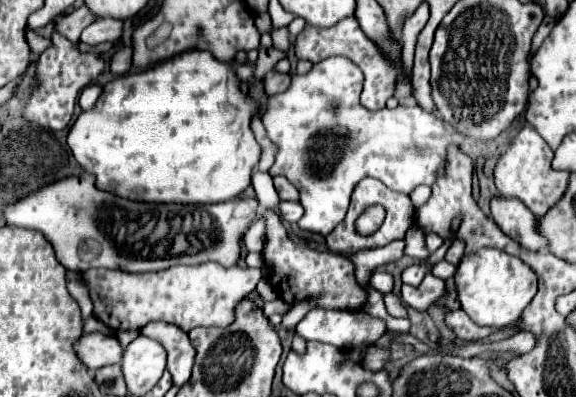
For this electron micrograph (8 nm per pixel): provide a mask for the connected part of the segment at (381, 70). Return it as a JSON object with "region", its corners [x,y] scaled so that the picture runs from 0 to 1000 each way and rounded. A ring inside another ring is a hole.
{"region":[[[616,43],[595,48],[592,58],[571,68],[571,73],[550,73],[550,68],[530,68],[516,103],[512,103],[512,139],[516,149],[533,149],[540,159],[554,159],[578,139],[595,139],[609,149],[627,179],[630,179],[630,227],[625,239],[625,259],[637,275],[661,275],[668,270],[668,254],[682,239],[686,219],[686,179],[675,169],[675,159],[665,149],[665,139],[655,128],[655,113],[648,113],[627,78]]]}

